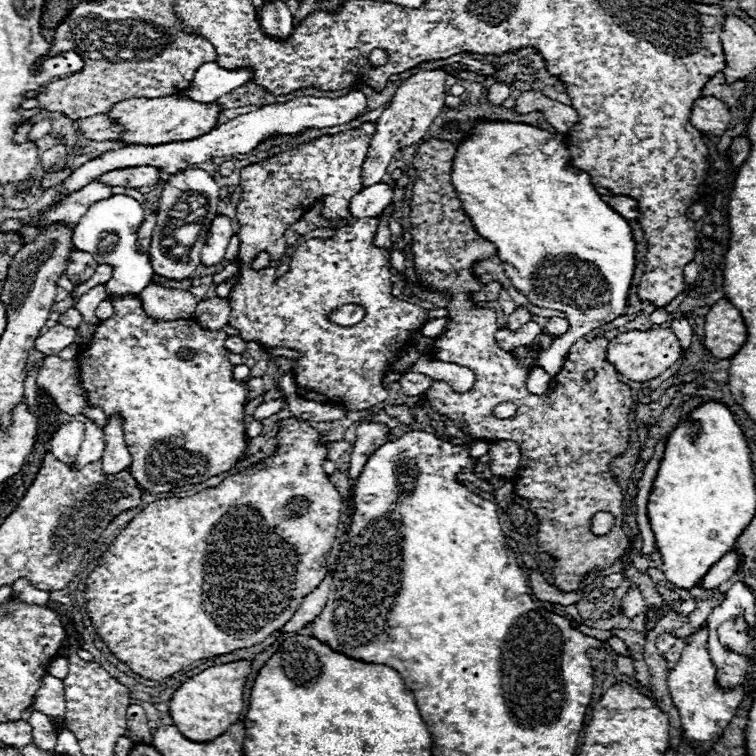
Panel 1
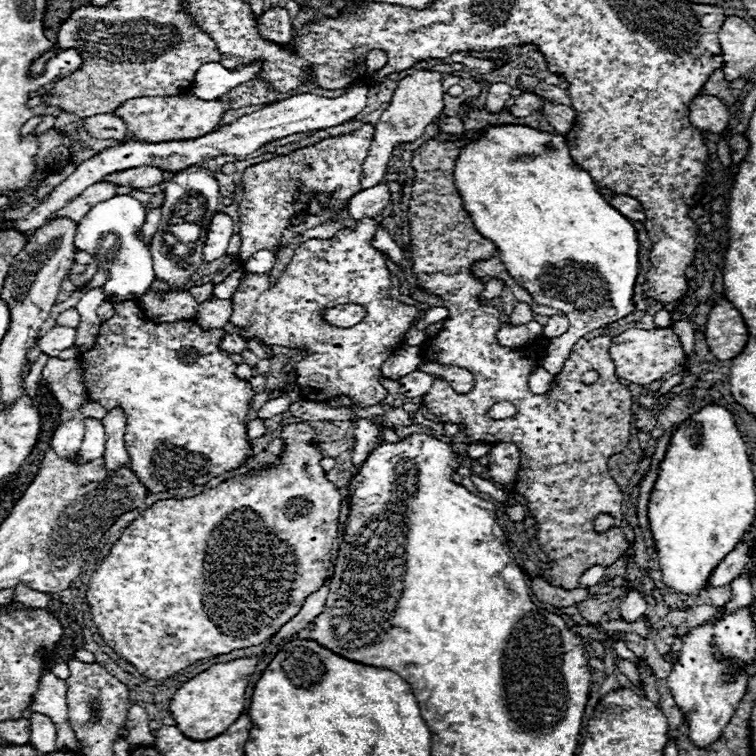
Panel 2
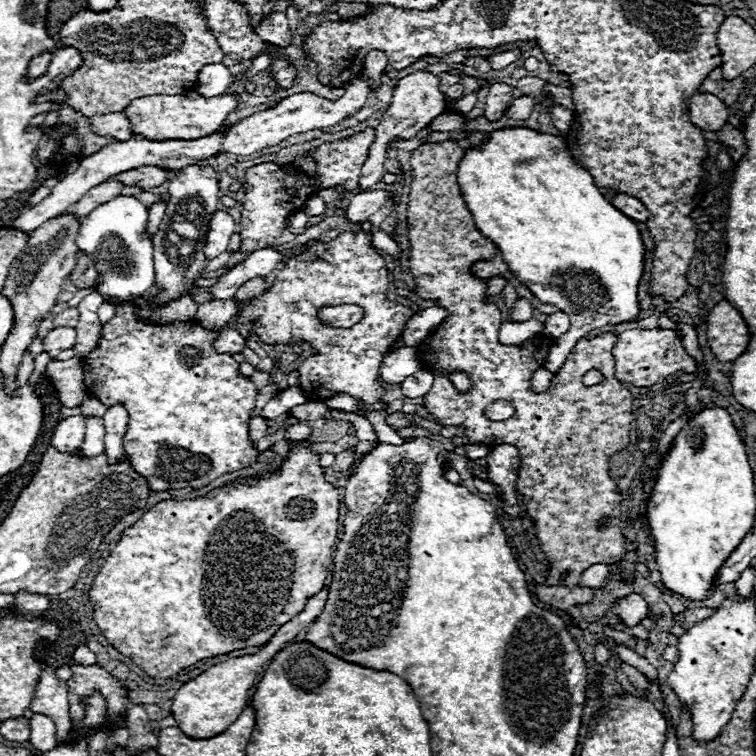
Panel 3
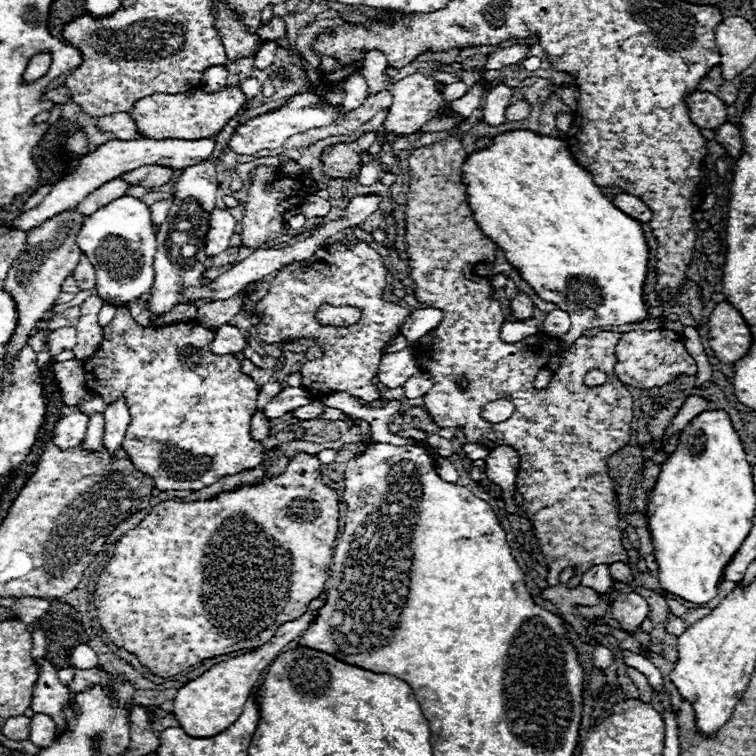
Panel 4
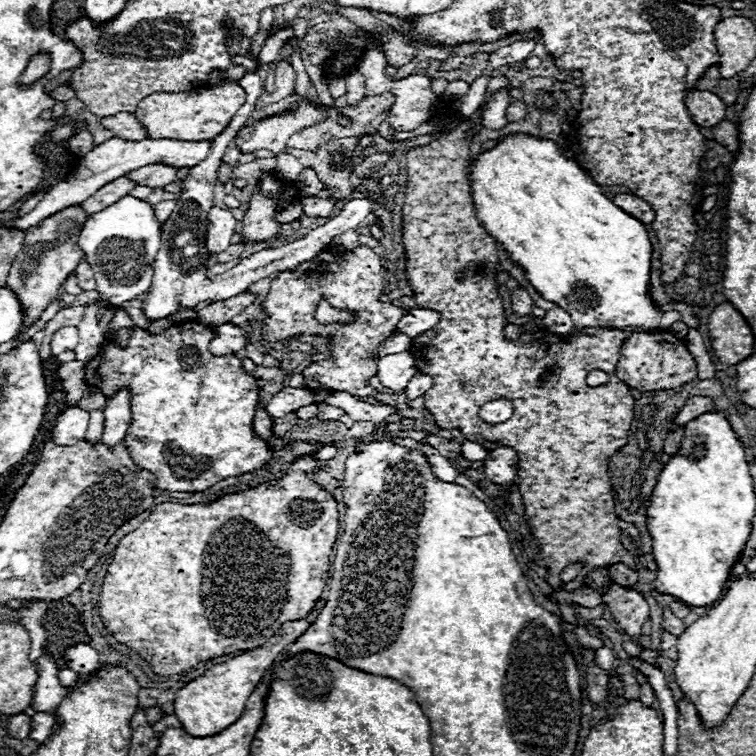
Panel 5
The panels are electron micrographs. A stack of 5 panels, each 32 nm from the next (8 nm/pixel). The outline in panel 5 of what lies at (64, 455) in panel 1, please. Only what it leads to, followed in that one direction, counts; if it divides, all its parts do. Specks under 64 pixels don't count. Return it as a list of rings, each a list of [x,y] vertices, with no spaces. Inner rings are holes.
[[[70,406],[66,412],[62,412],[56,420],[56,426],[52,428],[52,442],[60,446],[72,446],[80,440],[84,440],[88,430],[90,414],[84,412],[78,406]]]

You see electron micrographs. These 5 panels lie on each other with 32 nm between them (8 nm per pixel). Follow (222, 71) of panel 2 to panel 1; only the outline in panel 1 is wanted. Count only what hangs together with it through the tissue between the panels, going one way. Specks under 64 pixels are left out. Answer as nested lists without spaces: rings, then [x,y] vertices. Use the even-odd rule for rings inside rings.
[[[206,62],[196,70],[192,84],[184,90],[184,94],[190,96],[192,100],[210,104],[210,102],[216,102],[220,96],[232,92],[234,88],[246,84],[250,80],[250,76],[252,76],[252,72],[248,72],[248,70],[228,72],[228,70],[220,68],[216,62]]]

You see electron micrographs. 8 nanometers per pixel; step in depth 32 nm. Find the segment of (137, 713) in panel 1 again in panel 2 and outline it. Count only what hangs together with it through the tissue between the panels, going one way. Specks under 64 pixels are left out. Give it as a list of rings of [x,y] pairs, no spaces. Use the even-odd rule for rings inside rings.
[[[132,704],[128,708],[128,720],[126,720],[126,730],[128,730],[128,742],[130,750],[138,746],[154,746],[154,734],[148,726],[148,716],[146,710],[138,704]]]

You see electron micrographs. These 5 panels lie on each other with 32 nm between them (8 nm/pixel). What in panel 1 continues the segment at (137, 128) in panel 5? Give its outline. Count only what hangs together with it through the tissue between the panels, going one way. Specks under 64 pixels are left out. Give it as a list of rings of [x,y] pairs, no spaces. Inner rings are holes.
[[[96,114],[84,120],[78,120],[78,130],[84,134],[84,138],[88,140],[116,140],[120,128],[116,124],[112,124],[104,114]]]

